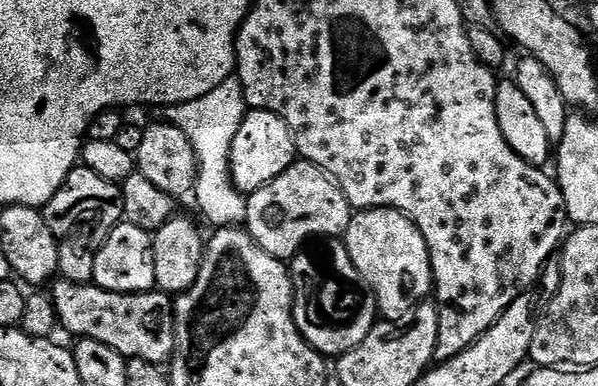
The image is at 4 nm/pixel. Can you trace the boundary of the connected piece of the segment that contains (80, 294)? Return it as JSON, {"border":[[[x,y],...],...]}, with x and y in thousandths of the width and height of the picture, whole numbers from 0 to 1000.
{"border":[[[97,720],[87,744],[89,798],[95,806],[95,832],[104,860],[109,855],[129,878],[166,883],[192,904],[192,915],[212,935],[237,930],[276,946],[289,930],[289,775],[276,756],[258,749],[231,764],[186,759],[156,733],[120,733],[105,720]]]}

